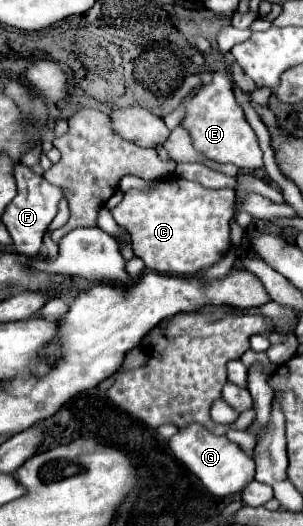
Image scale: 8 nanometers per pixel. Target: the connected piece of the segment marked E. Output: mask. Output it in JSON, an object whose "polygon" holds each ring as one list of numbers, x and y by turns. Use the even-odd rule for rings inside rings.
{"polygon":[[214,73,214,79,208,85,200,85,190,93,184,107,186,115,180,121,180,125,190,133,192,145,198,153,216,163,234,163,240,169,262,167,262,149,252,127,244,117,242,107,234,99,228,73]]}

